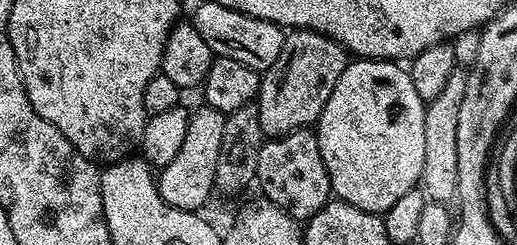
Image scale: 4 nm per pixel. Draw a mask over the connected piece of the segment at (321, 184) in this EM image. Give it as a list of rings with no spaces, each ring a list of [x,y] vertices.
[[[299,128],[285,136],[273,136],[265,139],[262,150],[258,150],[258,170],[255,183],[260,184],[263,199],[278,206],[287,215],[297,222],[307,222],[311,216],[318,214],[333,199],[330,186],[330,174],[326,174],[326,166],[322,162],[322,150],[318,150],[318,138],[315,131],[308,128]]]

